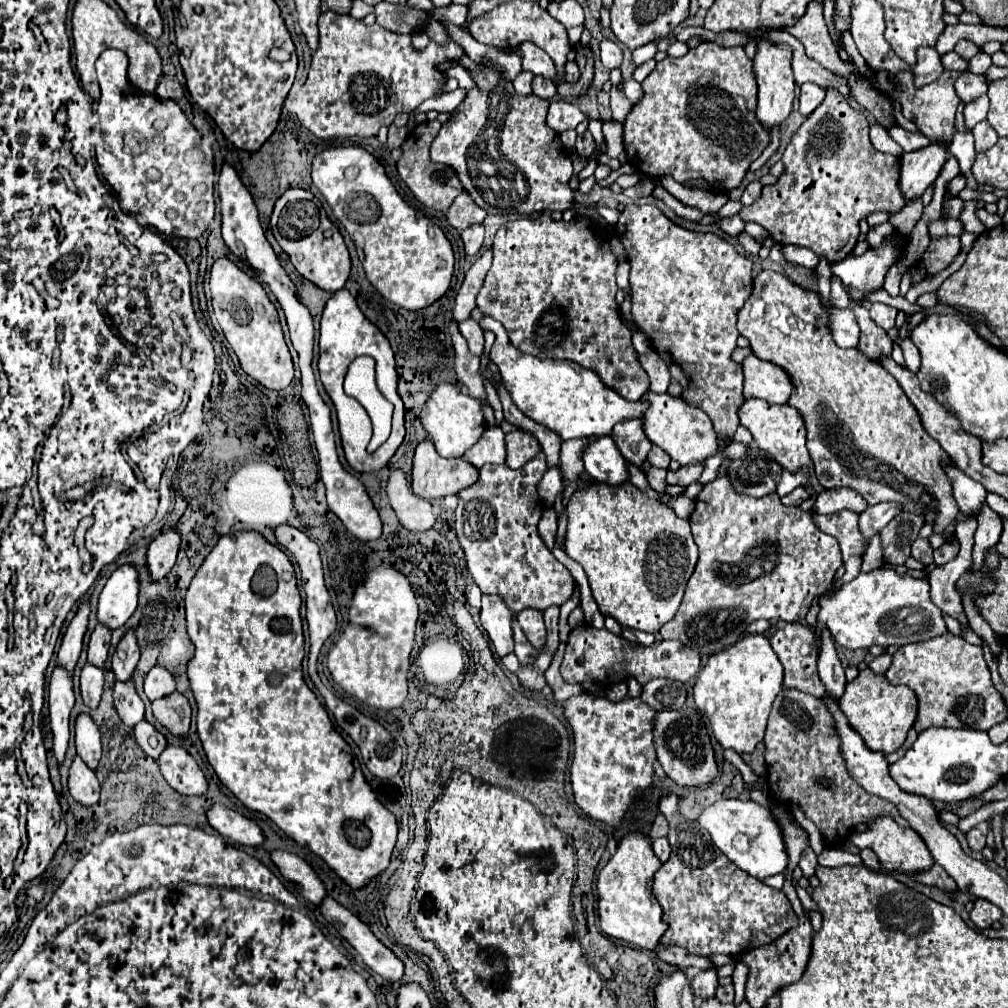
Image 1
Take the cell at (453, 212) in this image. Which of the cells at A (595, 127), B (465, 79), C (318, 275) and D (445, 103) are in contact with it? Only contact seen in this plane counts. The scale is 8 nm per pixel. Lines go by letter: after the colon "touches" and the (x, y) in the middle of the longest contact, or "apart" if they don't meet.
A: apart
B: apart
C: apart
D: apart

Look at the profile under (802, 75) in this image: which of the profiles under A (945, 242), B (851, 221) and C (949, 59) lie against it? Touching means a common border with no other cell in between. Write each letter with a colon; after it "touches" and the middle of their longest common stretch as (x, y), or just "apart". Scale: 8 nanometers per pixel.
A: apart
B: touches (837, 91)
C: apart

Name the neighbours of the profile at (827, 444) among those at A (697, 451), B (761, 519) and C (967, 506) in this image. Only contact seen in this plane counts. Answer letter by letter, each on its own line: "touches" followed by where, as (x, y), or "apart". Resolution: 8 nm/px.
A: apart
B: apart
C: touches (951, 485)

